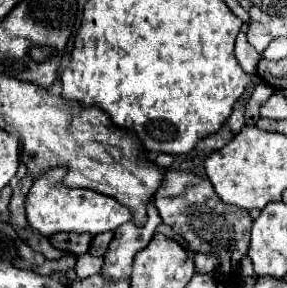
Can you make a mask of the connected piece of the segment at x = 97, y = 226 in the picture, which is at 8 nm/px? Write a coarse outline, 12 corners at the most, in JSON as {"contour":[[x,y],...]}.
{"contour":[[53,169],[25,199],[29,225],[57,231],[115,231],[131,211],[91,189],[65,187]]}

